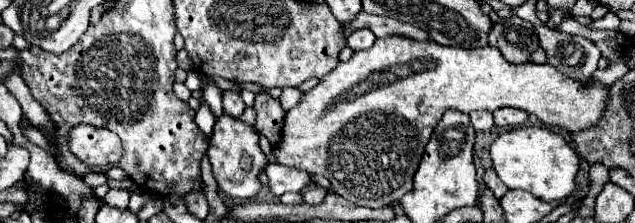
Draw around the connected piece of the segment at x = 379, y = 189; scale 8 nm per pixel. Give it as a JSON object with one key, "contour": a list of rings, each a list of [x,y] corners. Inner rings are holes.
{"contour":[[[388,35],[376,39],[372,49],[354,51],[354,55],[338,63],[338,67],[324,77],[312,91],[304,93],[302,101],[284,117],[282,141],[274,149],[276,161],[288,167],[302,169],[310,175],[324,175],[336,195],[362,207],[386,207],[398,203],[402,195],[412,189],[412,177],[420,165],[422,153],[430,135],[446,109],[472,113],[478,109],[496,111],[500,107],[514,107],[536,115],[548,127],[560,127],[568,133],[588,129],[602,119],[602,109],[610,99],[610,85],[578,83],[564,77],[554,65],[514,65],[508,63],[500,49],[458,49],[444,47],[434,41],[414,41],[402,35]]]}

